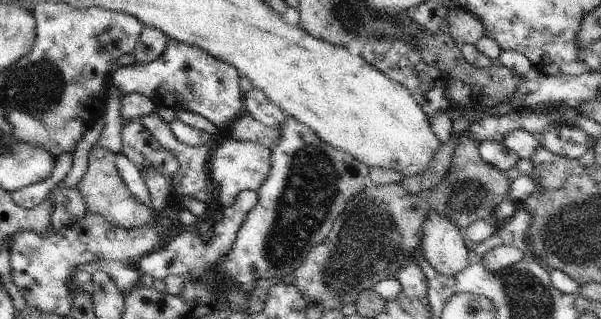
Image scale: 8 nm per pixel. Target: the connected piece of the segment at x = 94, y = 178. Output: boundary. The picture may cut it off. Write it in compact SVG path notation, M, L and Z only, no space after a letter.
M94 145L88 153L87 158L87 173L84 173L82 180L77 184L80 189L80 195L84 197L87 212L94 213L104 217L106 221L110 222L116 227L132 229L140 228L146 223L155 223L157 219L157 212L150 206L140 203L124 184L120 178L116 166L115 154L106 149Z

